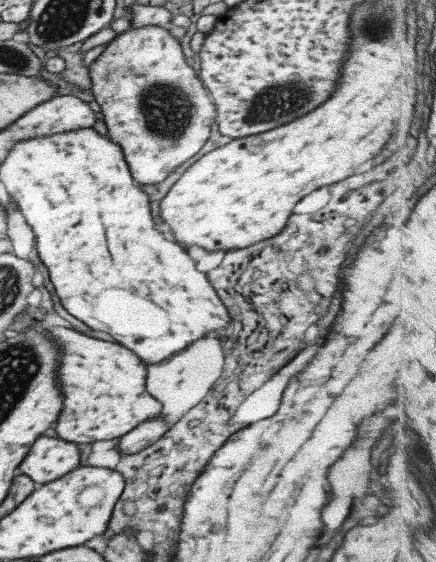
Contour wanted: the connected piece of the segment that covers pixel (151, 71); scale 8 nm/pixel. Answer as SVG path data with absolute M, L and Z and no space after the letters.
M148 25L142 28L128 28L105 45L105 49L100 56L87 67L87 73L91 82L89 88L94 102L101 108L104 124L107 128L107 137L115 142L124 155L124 162L129 168L129 174L138 185L153 185L161 183L176 167L180 166L184 161L187 161L191 156L194 156L198 150L202 148L204 142L210 134L210 127L215 120L216 113L214 111L214 103L207 90L202 86L202 83L196 77L194 70L185 64L184 55L180 50L180 43L170 36L168 30L164 30L161 26Z

